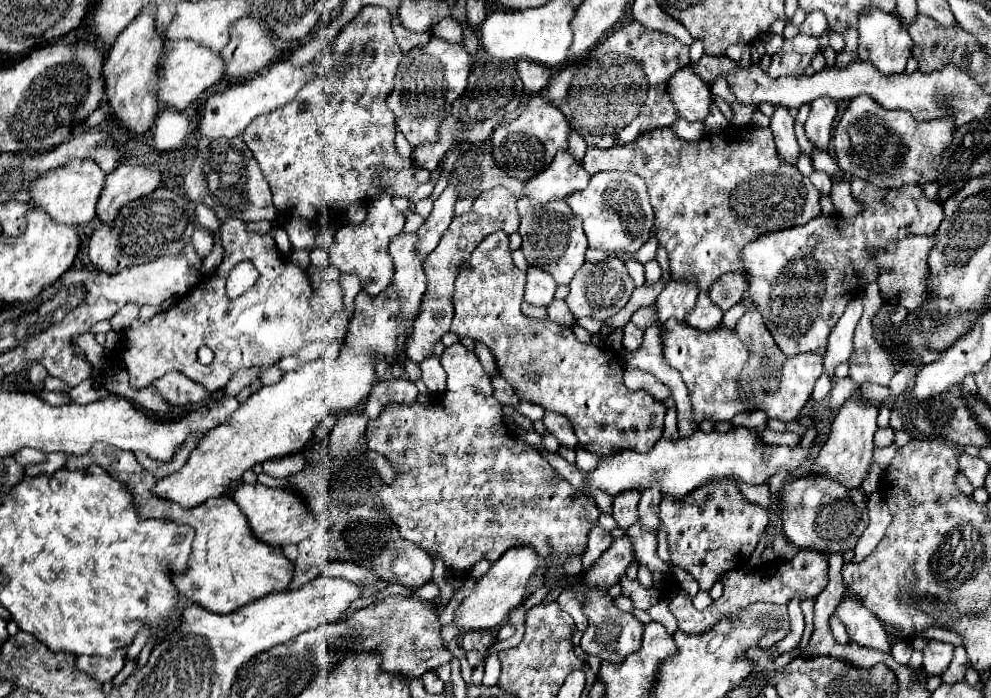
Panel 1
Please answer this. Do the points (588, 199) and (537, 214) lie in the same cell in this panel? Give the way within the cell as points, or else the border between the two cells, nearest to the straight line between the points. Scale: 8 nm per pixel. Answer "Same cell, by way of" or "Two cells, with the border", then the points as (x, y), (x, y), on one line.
Two cells, with the border (565, 199), (571, 212), (580, 218), (583, 232), (587, 237), (588, 248)

